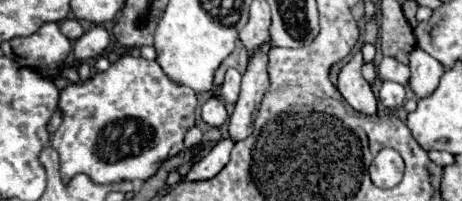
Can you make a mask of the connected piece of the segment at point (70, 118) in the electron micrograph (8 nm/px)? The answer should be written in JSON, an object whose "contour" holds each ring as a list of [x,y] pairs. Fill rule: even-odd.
{"contour":[[[122,57],[108,71],[96,73],[86,83],[68,85],[60,91],[60,109],[64,111],[64,121],[52,135],[52,147],[60,155],[60,175],[64,185],[78,173],[86,173],[92,183],[108,185],[118,181],[142,183],[150,179],[162,165],[164,159],[178,155],[184,149],[184,133],[194,127],[196,117],[196,93],[170,81],[156,61],[146,61],[142,57]]]}

